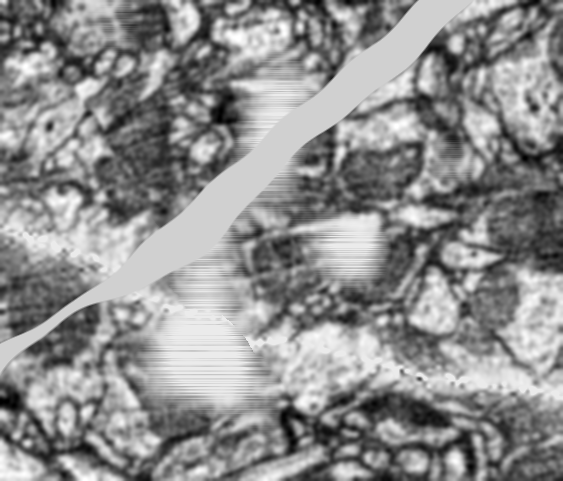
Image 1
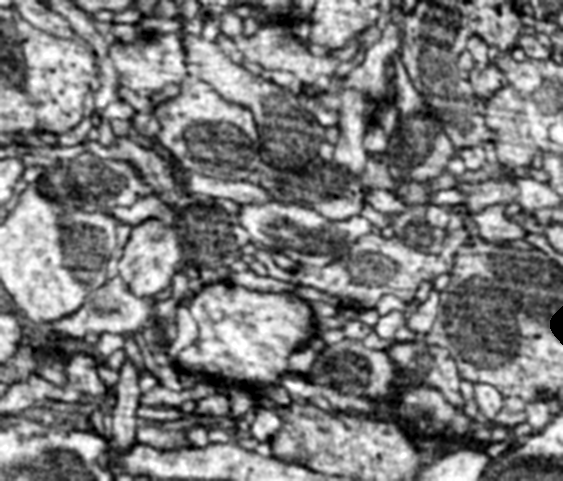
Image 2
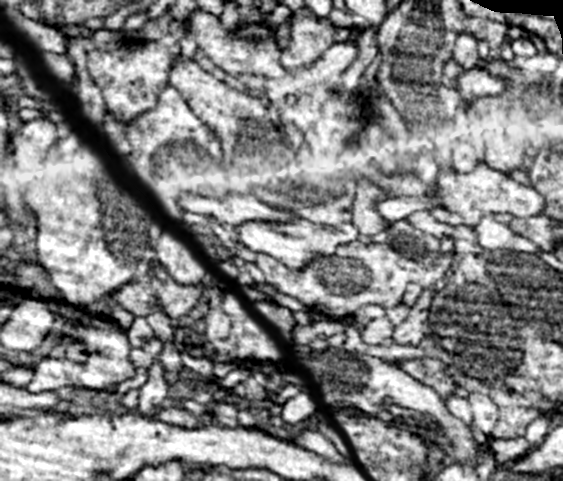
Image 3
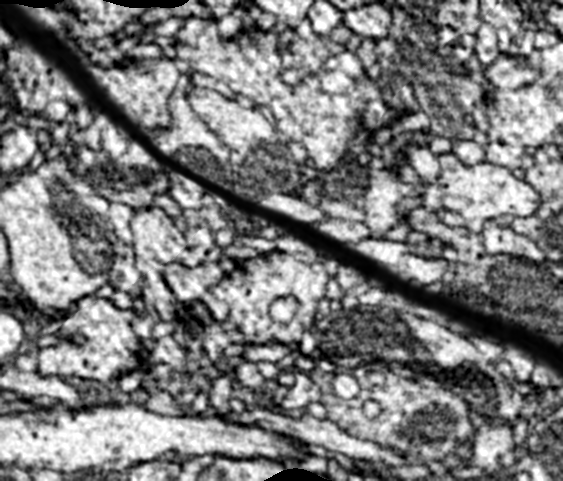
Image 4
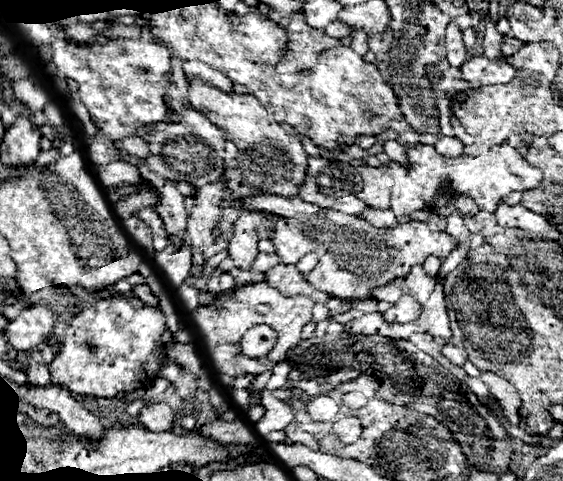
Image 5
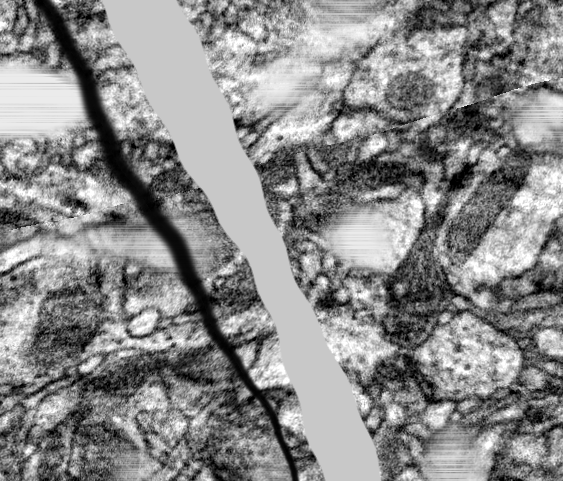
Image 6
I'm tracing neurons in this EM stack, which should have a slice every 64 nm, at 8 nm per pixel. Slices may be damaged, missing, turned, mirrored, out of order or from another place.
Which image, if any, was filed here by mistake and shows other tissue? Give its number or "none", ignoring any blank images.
none

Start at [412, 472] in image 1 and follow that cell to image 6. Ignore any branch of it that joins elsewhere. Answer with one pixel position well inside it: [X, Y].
[436, 417]

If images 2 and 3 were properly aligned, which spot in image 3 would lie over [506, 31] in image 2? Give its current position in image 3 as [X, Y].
[493, 34]

